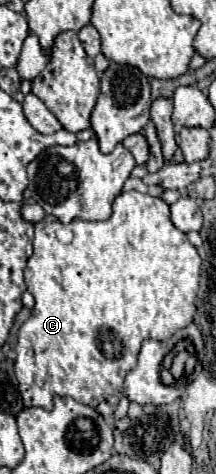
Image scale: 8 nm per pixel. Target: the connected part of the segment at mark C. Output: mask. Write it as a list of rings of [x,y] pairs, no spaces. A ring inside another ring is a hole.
[[[136,190],[130,192],[122,192],[116,200],[114,200],[114,212],[108,220],[72,220],[70,224],[62,224],[56,220],[56,216],[46,214],[40,222],[36,222],[36,238],[34,238],[34,254],[28,258],[28,264],[24,268],[24,278],[26,278],[26,286],[28,292],[34,296],[36,304],[32,308],[30,318],[20,326],[18,332],[18,344],[16,344],[16,378],[20,382],[20,394],[24,406],[40,406],[46,410],[52,410],[52,398],[54,394],[58,396],[70,396],[82,404],[88,404],[92,408],[96,408],[100,402],[108,400],[114,394],[122,392],[122,382],[124,376],[136,366],[138,360],[138,352],[140,352],[140,344],[146,338],[154,338],[154,340],[168,340],[176,330],[188,326],[192,322],[194,310],[196,310],[196,294],[199,290],[200,280],[200,256],[196,252],[196,248],[188,242],[186,234],[180,232],[172,220],[170,220],[170,208],[162,198],[150,196],[150,194],[142,194]]]

